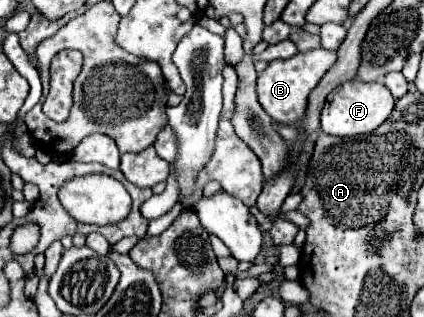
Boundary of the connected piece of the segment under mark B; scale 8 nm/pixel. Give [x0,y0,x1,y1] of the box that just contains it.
[257,48,337,124]

